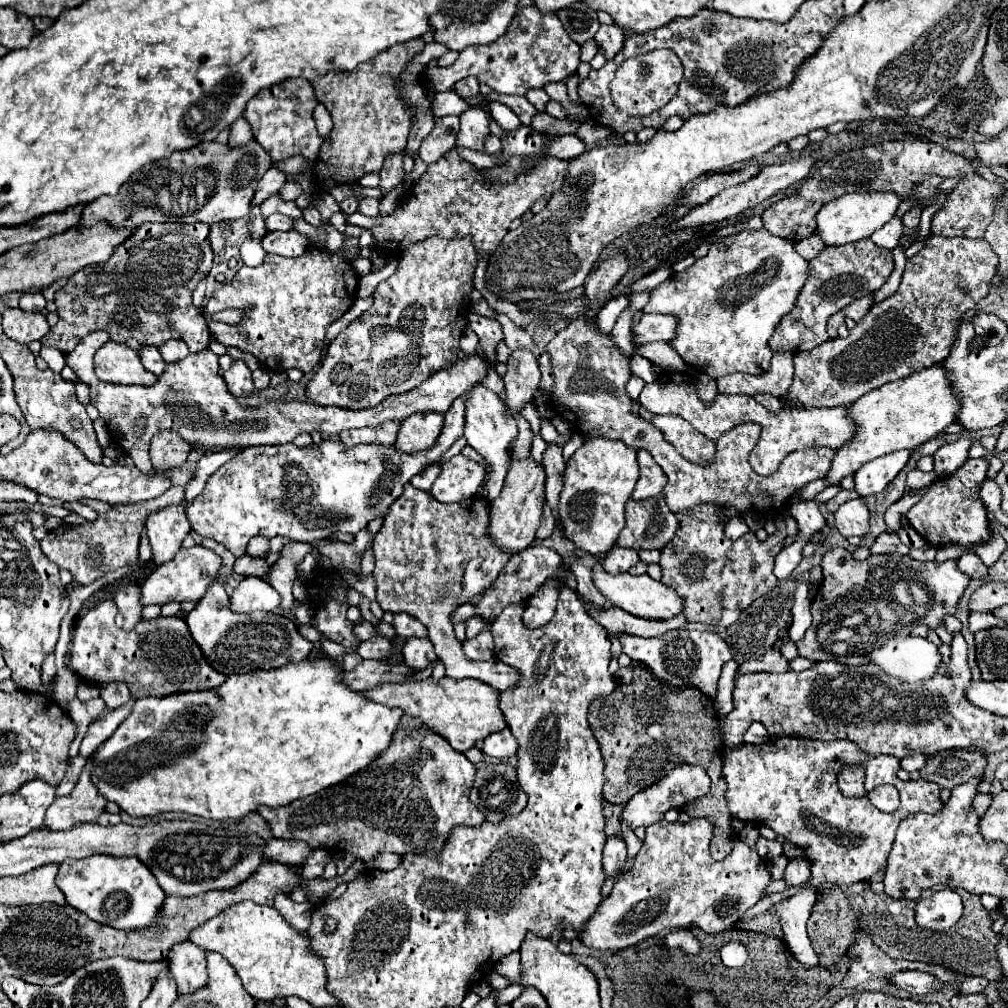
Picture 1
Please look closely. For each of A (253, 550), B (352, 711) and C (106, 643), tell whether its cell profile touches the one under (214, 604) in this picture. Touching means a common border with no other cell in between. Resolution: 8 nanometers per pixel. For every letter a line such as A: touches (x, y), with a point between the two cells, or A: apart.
A: apart
B: touches (272, 668)
C: touches (200, 649)

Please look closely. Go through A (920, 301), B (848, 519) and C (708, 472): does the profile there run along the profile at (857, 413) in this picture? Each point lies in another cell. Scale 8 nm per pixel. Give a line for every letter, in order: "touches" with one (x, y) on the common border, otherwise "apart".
A: touches (893, 381)
B: apart
C: touches (830, 464)

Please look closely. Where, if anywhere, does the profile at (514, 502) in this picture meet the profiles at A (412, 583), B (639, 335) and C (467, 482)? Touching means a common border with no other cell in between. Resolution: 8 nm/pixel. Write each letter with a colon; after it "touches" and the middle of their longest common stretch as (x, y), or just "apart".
A: touches (489, 538)
B: apart
C: apart

